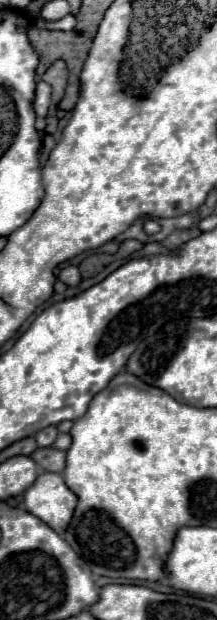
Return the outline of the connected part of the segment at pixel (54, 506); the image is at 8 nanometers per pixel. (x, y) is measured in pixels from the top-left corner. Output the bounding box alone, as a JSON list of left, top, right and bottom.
[25,472,77,534]

